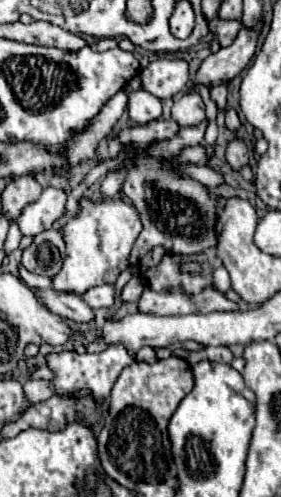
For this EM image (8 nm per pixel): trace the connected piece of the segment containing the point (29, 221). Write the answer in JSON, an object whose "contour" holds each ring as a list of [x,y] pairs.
{"contour":[[[44,188],[40,198],[28,204],[16,218],[22,236],[36,236],[52,228],[52,222],[60,220],[66,212],[66,194],[60,188]]]}

